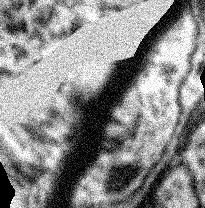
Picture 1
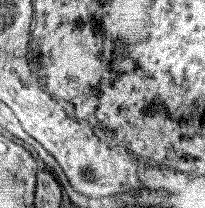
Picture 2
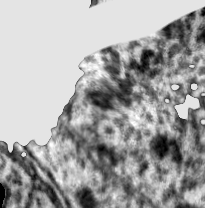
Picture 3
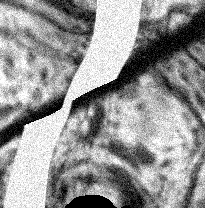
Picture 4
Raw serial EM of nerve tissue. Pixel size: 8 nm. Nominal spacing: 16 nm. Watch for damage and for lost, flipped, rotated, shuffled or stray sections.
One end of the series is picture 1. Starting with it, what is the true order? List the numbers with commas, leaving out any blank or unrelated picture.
1, 3, 2, 4

